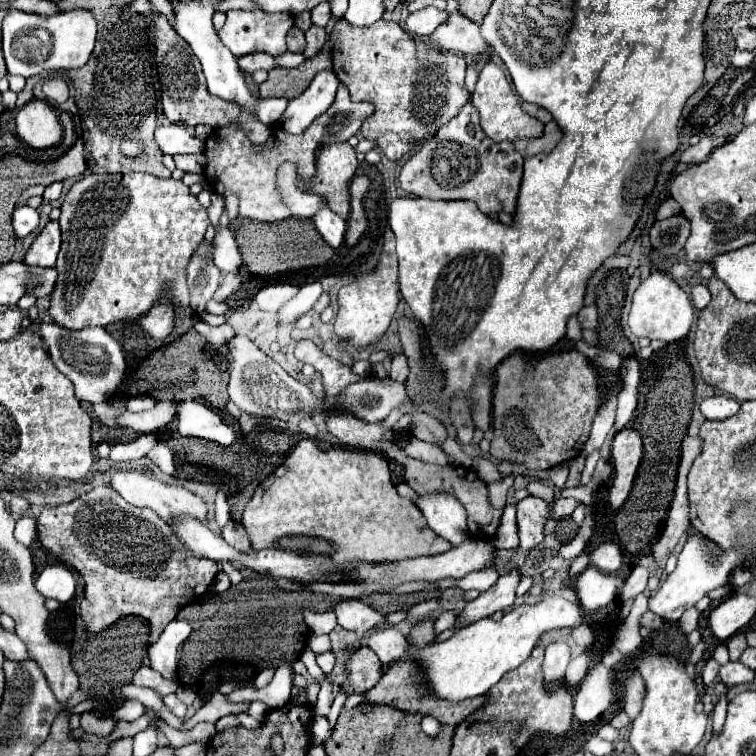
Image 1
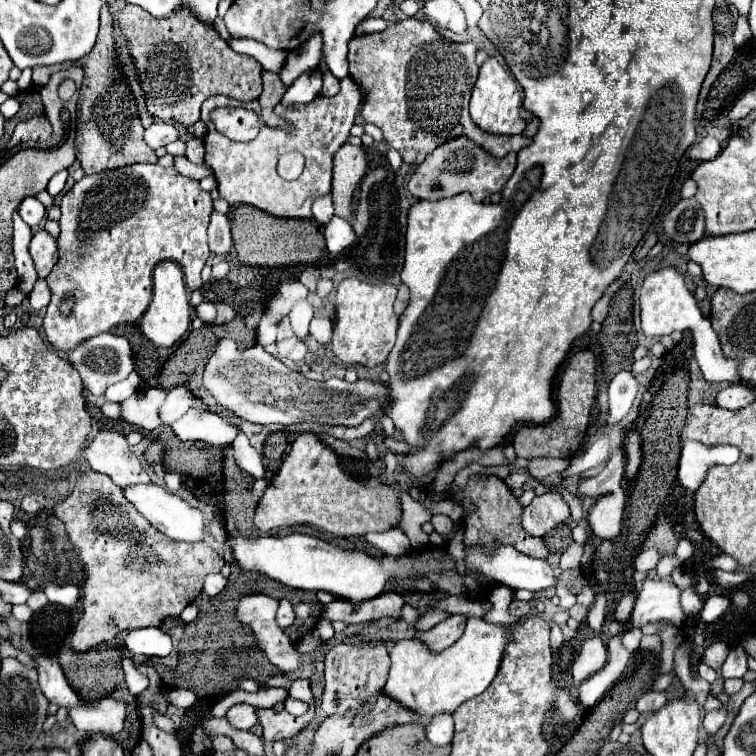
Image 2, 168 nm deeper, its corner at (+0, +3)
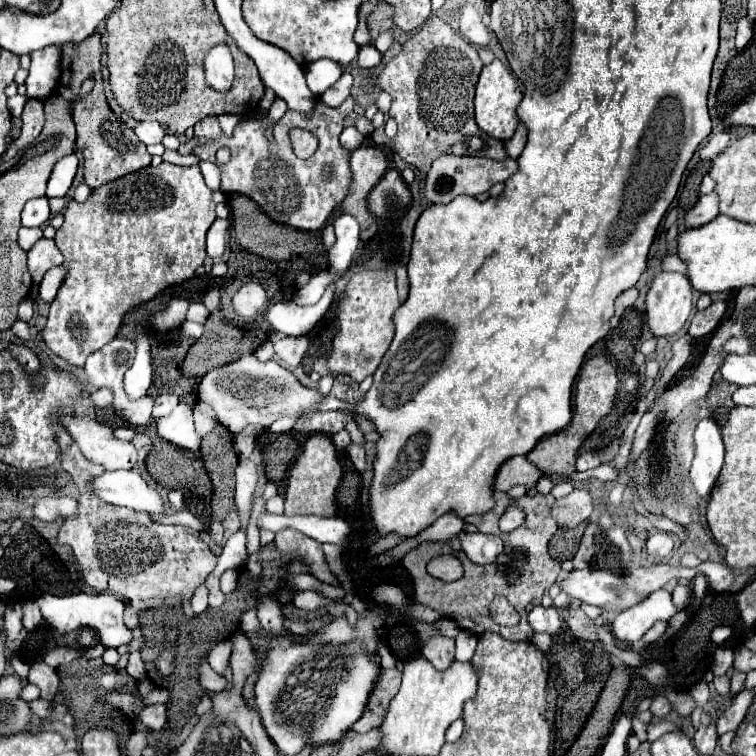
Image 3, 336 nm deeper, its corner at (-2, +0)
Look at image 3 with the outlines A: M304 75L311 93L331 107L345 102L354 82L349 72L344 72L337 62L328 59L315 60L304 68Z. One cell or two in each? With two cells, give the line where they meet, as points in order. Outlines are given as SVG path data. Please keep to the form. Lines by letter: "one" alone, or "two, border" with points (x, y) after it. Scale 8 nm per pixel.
A: two, border (344, 73), (331, 85), (320, 97)

